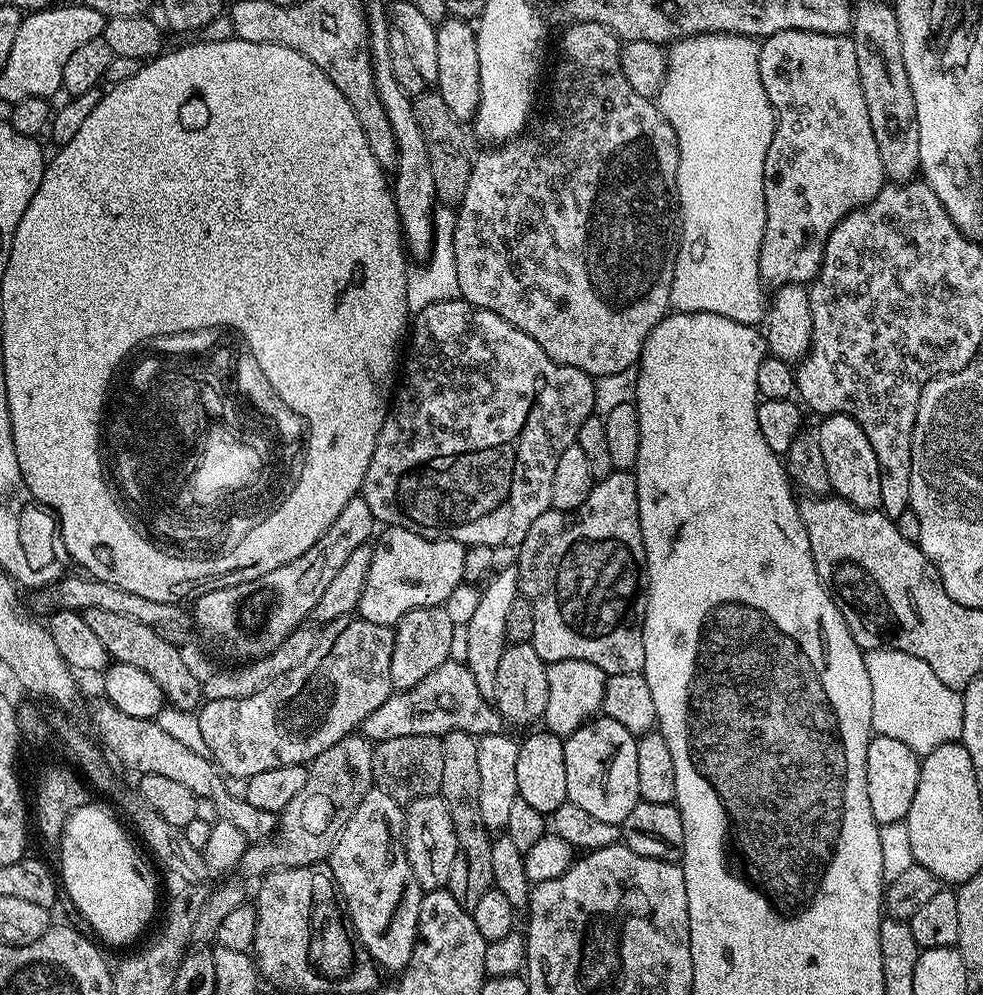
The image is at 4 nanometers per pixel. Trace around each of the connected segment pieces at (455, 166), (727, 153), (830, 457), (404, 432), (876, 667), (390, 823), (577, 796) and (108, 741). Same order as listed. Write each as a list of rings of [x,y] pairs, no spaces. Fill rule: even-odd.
[[[426,90],[412,101],[414,122],[418,122],[418,130],[422,130],[422,138],[426,142],[426,155],[430,158],[430,174],[434,178],[436,199],[444,206],[459,206],[466,194],[466,182],[470,182],[473,153],[468,153],[468,140],[464,137],[465,125],[442,102],[440,93]]]
[[[703,32],[697,36],[687,36],[681,40],[673,40],[666,52],[664,81],[660,87],[658,107],[660,113],[670,122],[674,134],[678,138],[678,174],[676,175],[676,199],[680,206],[680,249],[676,255],[674,266],[674,282],[670,290],[670,305],[677,312],[709,312],[722,314],[722,318],[730,318],[734,322],[759,325],[766,316],[766,291],[760,279],[760,247],[764,241],[766,226],[766,198],[764,197],[764,163],[766,150],[770,150],[772,135],[776,129],[776,112],[766,98],[766,90],[762,86],[762,78],[758,74],[758,58],[760,44],[751,36],[739,36],[729,32]]]
[[[846,414],[826,416],[819,422],[820,429],[815,429],[814,435],[818,446],[822,446],[822,459],[826,462],[826,474],[830,474],[832,492],[858,510],[877,511],[882,502],[882,474],[878,470],[878,458],[874,458],[870,438],[866,438],[862,426]]]
[[[463,298],[434,302],[434,306],[426,306],[426,310],[411,317],[410,339],[407,341],[406,355],[402,360],[402,375],[388,405],[382,430],[376,439],[370,466],[366,466],[366,478],[362,489],[366,506],[370,506],[374,518],[381,525],[405,528],[431,540],[453,540],[465,546],[477,544],[497,550],[515,549],[526,538],[526,530],[534,526],[534,521],[552,508],[550,486],[554,486],[554,470],[558,466],[558,458],[562,458],[562,450],[575,444],[582,422],[586,422],[586,418],[596,412],[595,389],[596,380],[593,377],[574,366],[555,364],[553,360],[548,359],[546,350],[542,350],[542,346],[538,346],[538,342],[530,338],[530,334],[522,334],[522,330],[506,322],[506,318],[490,310],[474,306]]]
[[[873,648],[864,652],[864,661],[866,674],[870,674],[872,730],[875,735],[903,742],[921,758],[928,756],[930,750],[938,750],[938,746],[959,741],[964,697],[957,689],[938,679],[938,674],[934,674],[922,658],[914,658],[914,654],[893,648]]]
[[[373,787],[358,802],[358,810],[346,822],[332,855],[326,863],[332,870],[332,880],[340,890],[342,903],[346,909],[347,919],[352,925],[355,939],[359,947],[366,951],[367,959],[379,966],[385,973],[399,974],[410,962],[410,954],[416,945],[416,927],[418,926],[418,910],[422,889],[418,878],[414,878],[414,870],[410,870],[410,862],[404,849],[404,814],[405,809],[390,794],[381,788]]]
[[[606,715],[593,718],[564,740],[566,790],[569,801],[601,822],[623,825],[626,814],[641,799],[638,794],[637,737]]]
[[[101,702],[92,708],[92,724],[100,735],[105,746],[129,768],[140,776],[150,774],[162,774],[162,778],[170,778],[173,782],[182,782],[186,790],[193,792],[195,796],[210,798],[218,809],[220,819],[238,826],[242,834],[246,834],[249,842],[268,842],[273,839],[278,823],[277,813],[270,810],[262,810],[258,806],[250,806],[248,800],[234,798],[230,790],[226,790],[226,777],[211,759],[203,751],[191,748],[183,744],[176,736],[171,736],[166,729],[156,720],[146,718],[133,718],[130,714],[122,714],[118,706]]]

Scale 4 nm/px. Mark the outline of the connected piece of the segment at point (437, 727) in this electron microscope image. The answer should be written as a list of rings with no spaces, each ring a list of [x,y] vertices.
[[[450,658],[438,666],[438,670],[426,674],[418,686],[393,691],[386,702],[374,710],[374,714],[366,717],[362,732],[369,740],[379,742],[407,736],[442,738],[448,732],[469,732],[479,738],[504,732],[505,728],[505,720],[496,711],[495,703],[486,699],[482,690],[478,690],[478,682],[474,682],[474,674],[470,674],[468,665]]]

